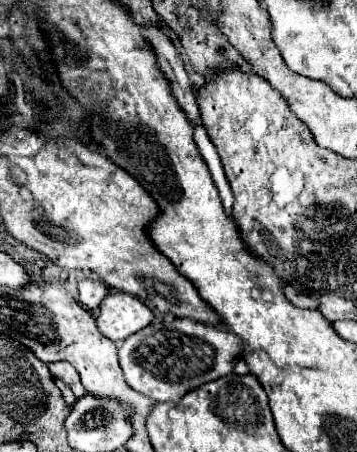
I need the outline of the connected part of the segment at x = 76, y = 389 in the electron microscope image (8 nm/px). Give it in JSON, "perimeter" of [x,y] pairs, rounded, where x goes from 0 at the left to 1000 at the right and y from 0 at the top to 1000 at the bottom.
{"perimeter":[[[148,801],[148,805],[137,805],[137,819],[143,819],[148,832],[171,836],[182,850],[199,854],[199,863],[204,863],[204,872],[210,872],[216,885],[244,872],[238,858],[227,854],[227,841],[221,841],[216,819],[204,819],[204,810],[193,810],[193,801]]]}

